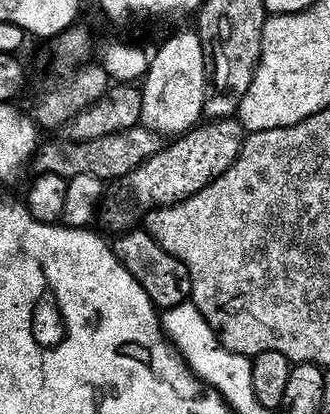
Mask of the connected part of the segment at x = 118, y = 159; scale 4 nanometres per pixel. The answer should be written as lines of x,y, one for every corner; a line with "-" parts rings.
137,126
124,133
102,137
97,141
72,143
63,140
41,150
38,161
41,161
43,172
62,176
67,181
78,176
92,176
105,183
112,180
120,181
144,166
150,159
155,158
163,151
164,139
157,131
150,131
147,127

